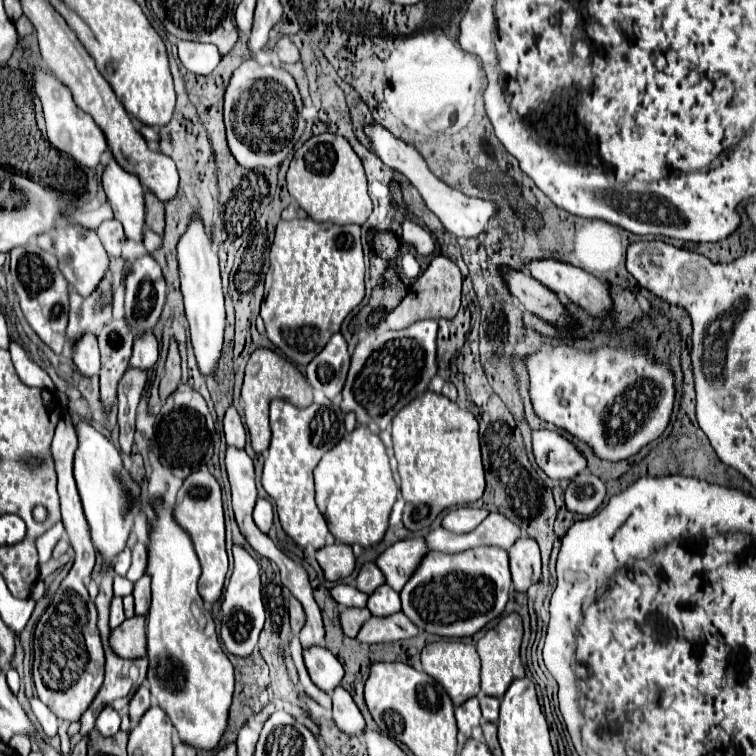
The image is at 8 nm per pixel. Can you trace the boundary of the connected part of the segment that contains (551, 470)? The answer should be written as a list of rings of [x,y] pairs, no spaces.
[[[552,430],[532,432],[532,452],[538,468],[552,480],[574,478],[586,468],[584,456]]]

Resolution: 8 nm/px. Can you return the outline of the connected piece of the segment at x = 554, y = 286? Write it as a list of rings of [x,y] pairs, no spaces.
[[[554,258],[530,260],[524,262],[524,268],[530,272],[532,278],[542,282],[558,296],[566,296],[570,302],[580,304],[584,310],[588,310],[588,314],[600,316],[612,310],[612,300],[606,284],[598,282],[582,268]]]

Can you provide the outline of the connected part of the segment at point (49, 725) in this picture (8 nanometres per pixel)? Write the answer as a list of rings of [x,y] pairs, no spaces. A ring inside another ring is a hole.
[[[36,696],[29,699],[31,708],[35,717],[39,721],[44,734],[47,737],[53,737],[57,734],[58,730],[58,718],[50,709],[44,705]]]

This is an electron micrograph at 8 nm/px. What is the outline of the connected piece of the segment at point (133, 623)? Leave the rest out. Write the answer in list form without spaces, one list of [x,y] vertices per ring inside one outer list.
[[[146,616],[124,620],[122,626],[111,630],[110,643],[122,658],[146,656]]]

